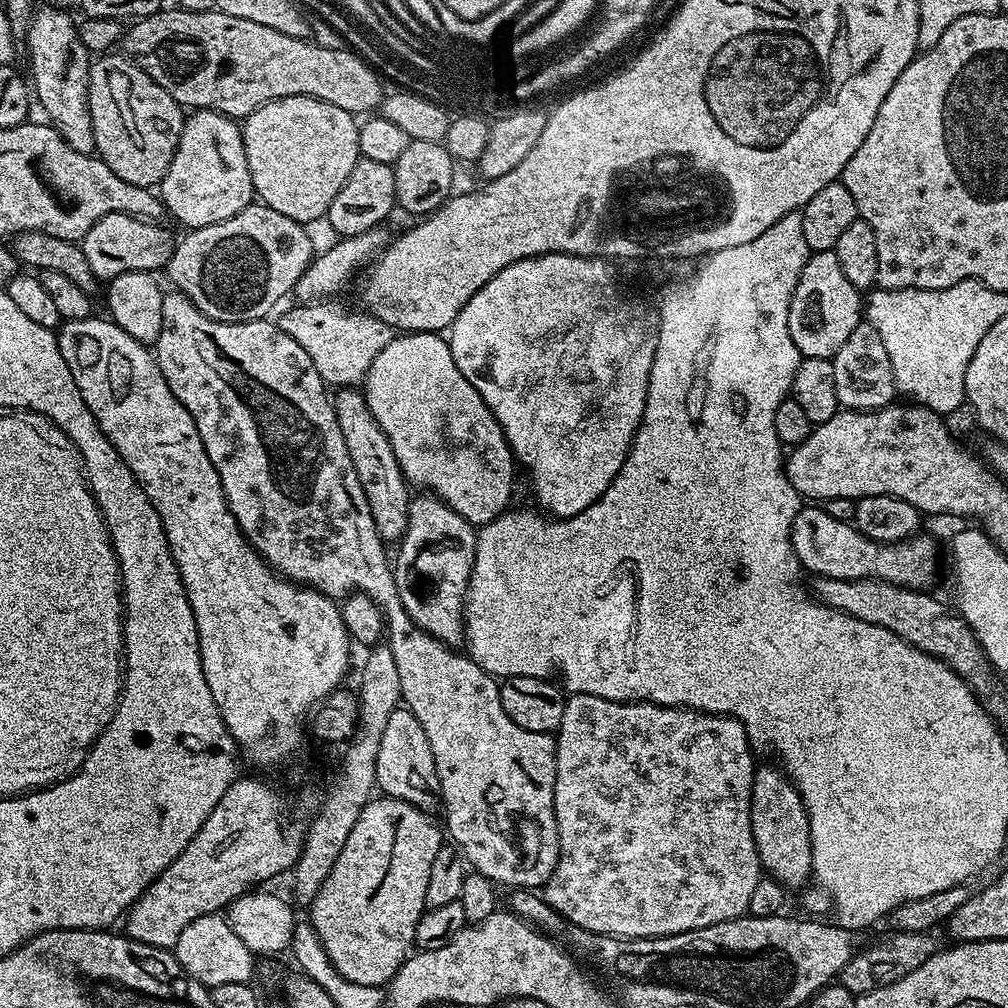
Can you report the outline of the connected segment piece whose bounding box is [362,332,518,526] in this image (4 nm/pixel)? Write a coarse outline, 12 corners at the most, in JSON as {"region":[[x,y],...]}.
{"region":[[397,335],[362,391],[413,489],[474,526],[518,468],[443,335]]}

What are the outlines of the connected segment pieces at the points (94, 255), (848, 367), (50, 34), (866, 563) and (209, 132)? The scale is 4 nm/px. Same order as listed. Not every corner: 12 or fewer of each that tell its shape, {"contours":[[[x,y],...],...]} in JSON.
{"contours":[[[106,214],[82,247],[97,281],[163,269],[159,223]],[[871,322],[835,356],[841,409],[870,412],[897,399],[886,346]],[[37,7],[30,88],[78,154],[96,150],[90,53],[71,11]],[[822,506],[792,523],[801,569],[917,590],[936,580],[936,544],[866,538]],[[193,111],[158,185],[188,230],[253,203],[241,125]]]}

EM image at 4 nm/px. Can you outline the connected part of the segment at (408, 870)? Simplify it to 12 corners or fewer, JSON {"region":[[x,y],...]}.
{"region":[[381,795],[312,899],[342,978],[408,959],[442,828]]}

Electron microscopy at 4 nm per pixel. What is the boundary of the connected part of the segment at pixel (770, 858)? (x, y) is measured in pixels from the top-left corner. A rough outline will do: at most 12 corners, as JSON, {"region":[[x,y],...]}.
{"region":[[779,767],[752,776],[763,871],[789,890],[813,879],[810,822]]}

